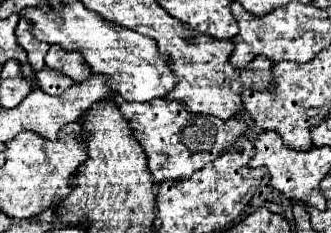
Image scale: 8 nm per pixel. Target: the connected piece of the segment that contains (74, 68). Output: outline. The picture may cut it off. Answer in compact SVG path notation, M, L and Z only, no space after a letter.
M51 44L47 56L45 56L45 64L49 68L55 68L57 72L69 76L73 82L83 82L91 76L91 70L87 66L87 62L83 62L83 56L79 52L67 52L65 48L61 50L61 46Z

